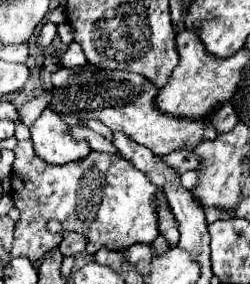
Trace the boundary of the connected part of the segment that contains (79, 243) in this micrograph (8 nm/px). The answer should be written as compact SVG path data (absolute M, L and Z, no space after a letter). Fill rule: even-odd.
M64 233L64 241L60 243L60 253L62 257L70 257L76 253L82 253L86 247L86 239L78 233Z

